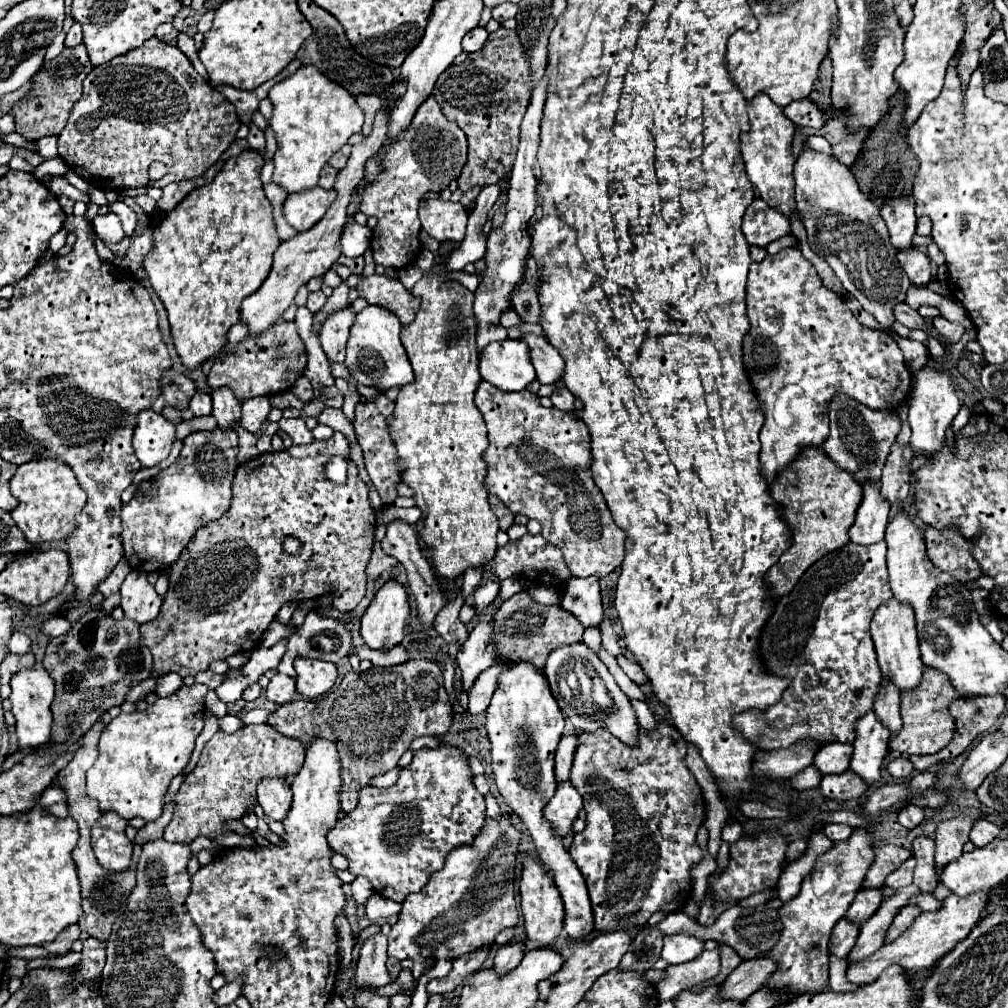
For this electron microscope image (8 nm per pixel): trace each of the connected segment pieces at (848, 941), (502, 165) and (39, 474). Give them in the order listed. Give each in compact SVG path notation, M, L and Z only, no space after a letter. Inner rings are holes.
M845 916L835 924L833 934L831 934L831 942L829 942L829 950L839 956L845 958L845 954L849 954L849 950L855 946L857 942L857 930L859 926L849 922Z
M501 26L489 36L477 54L469 54L463 64L449 66L439 76L433 98L441 106L445 118L455 122L469 142L469 158L457 178L459 190L467 192L473 186L499 182L513 168L513 158L519 146L519 126L533 88L527 62L517 32Z
M55 458L21 464L11 478L11 494L19 500L19 506L11 512L11 516L23 530L25 538L33 544L65 540L77 528L75 516L87 502L87 494L85 490L81 490L73 470L65 462L57 462Z

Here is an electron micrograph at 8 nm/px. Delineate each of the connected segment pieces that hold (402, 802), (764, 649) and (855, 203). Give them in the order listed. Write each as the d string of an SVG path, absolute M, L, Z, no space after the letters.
M451 744L437 748L421 748L413 754L409 766L399 772L399 780L391 788L365 786L359 792L359 804L353 812L345 814L335 828L327 834L329 846L349 860L349 872L355 876L367 876L377 894L403 902L409 894L419 892L433 872L445 866L445 858L451 850L463 844L473 844L477 834L485 826L485 798L473 786L473 772L469 768L469 756Z
M849 542L809 566L795 588L777 602L775 612L761 636L761 656L767 670L791 678L791 686L785 690L783 698L765 712L749 710L733 718L733 726L759 748L779 750L795 744L797 740L815 740L821 744L853 744L855 722L873 708L875 696L881 686L881 670L869 634L869 624L879 604L893 598L893 592L889 590L885 552L885 542L877 542L873 546Z
M805 146L795 164L795 194L811 250L829 262L843 288L855 296L879 324L891 326L895 322L893 306L905 302L911 282L895 258L879 208L859 190L851 168Z

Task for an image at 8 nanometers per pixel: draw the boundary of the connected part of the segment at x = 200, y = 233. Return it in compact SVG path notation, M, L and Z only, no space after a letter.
M255 150L229 158L211 184L193 190L193 194L181 200L177 208L167 214L161 226L153 230L155 244L143 260L143 268L167 310L175 350L183 366L189 370L201 366L205 360L223 350L229 328L239 322L243 298L253 294L253 290L257 290L257 286L261 286L261 282L269 276L273 252L281 244L273 222L271 202L265 198L261 188L261 162L263 156Z

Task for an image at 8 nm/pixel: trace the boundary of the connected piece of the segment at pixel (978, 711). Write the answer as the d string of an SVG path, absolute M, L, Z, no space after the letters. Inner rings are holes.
M995 694L993 698L965 698L965 700L955 700L949 706L957 732L951 740L949 746L945 746L941 752L931 754L931 756L911 756L909 760L913 766L923 772L931 768L933 764L941 760L955 758L967 750L967 746L983 732L993 728L999 720L999 716L1005 712L1005 696Z

